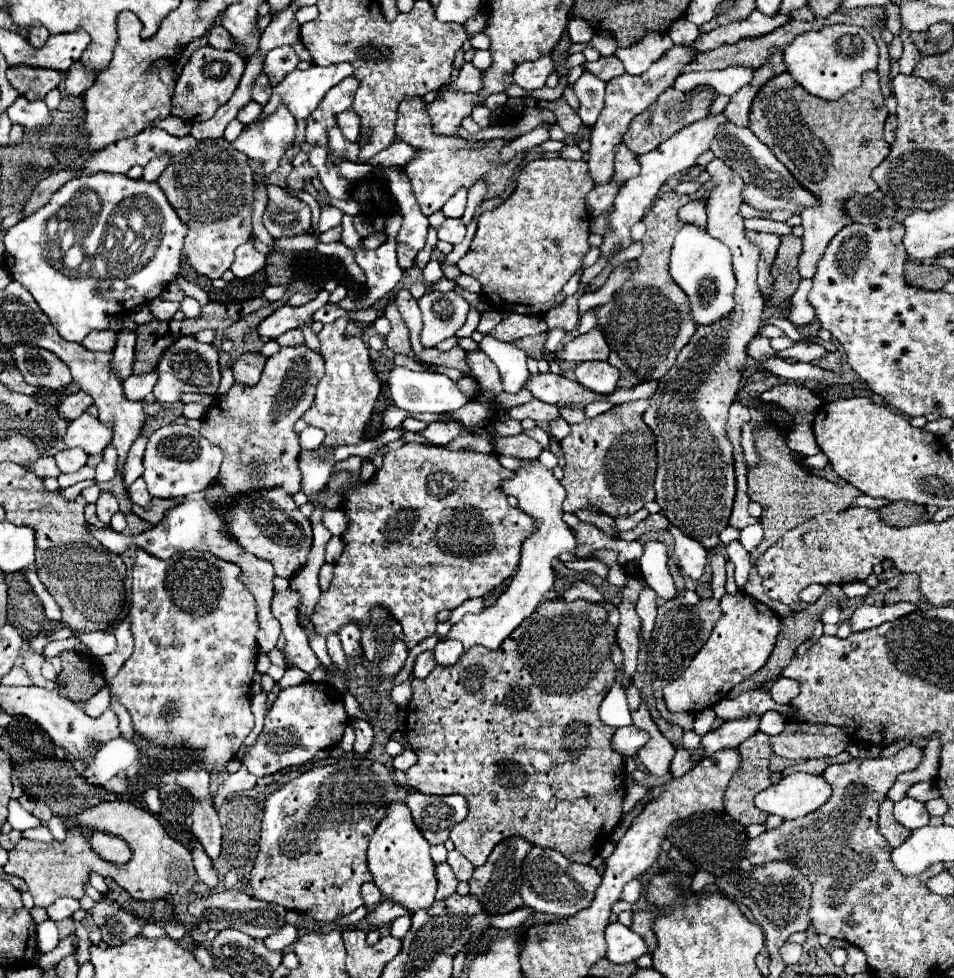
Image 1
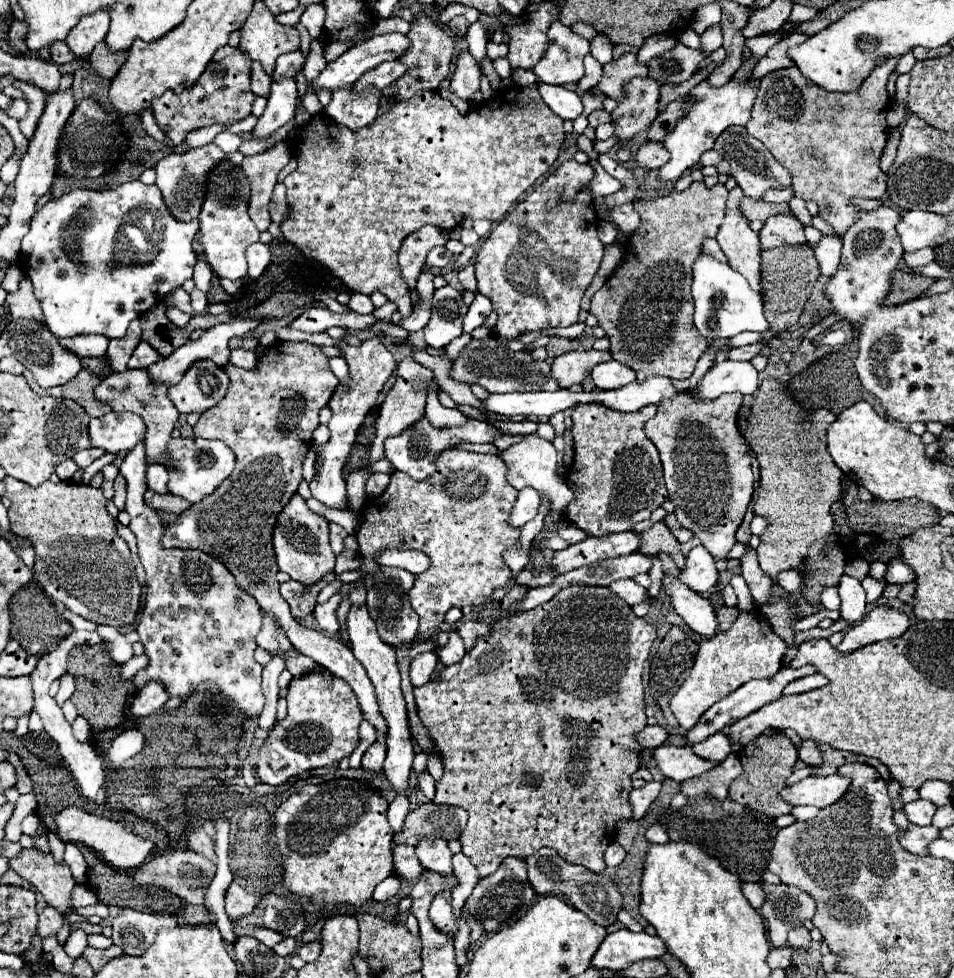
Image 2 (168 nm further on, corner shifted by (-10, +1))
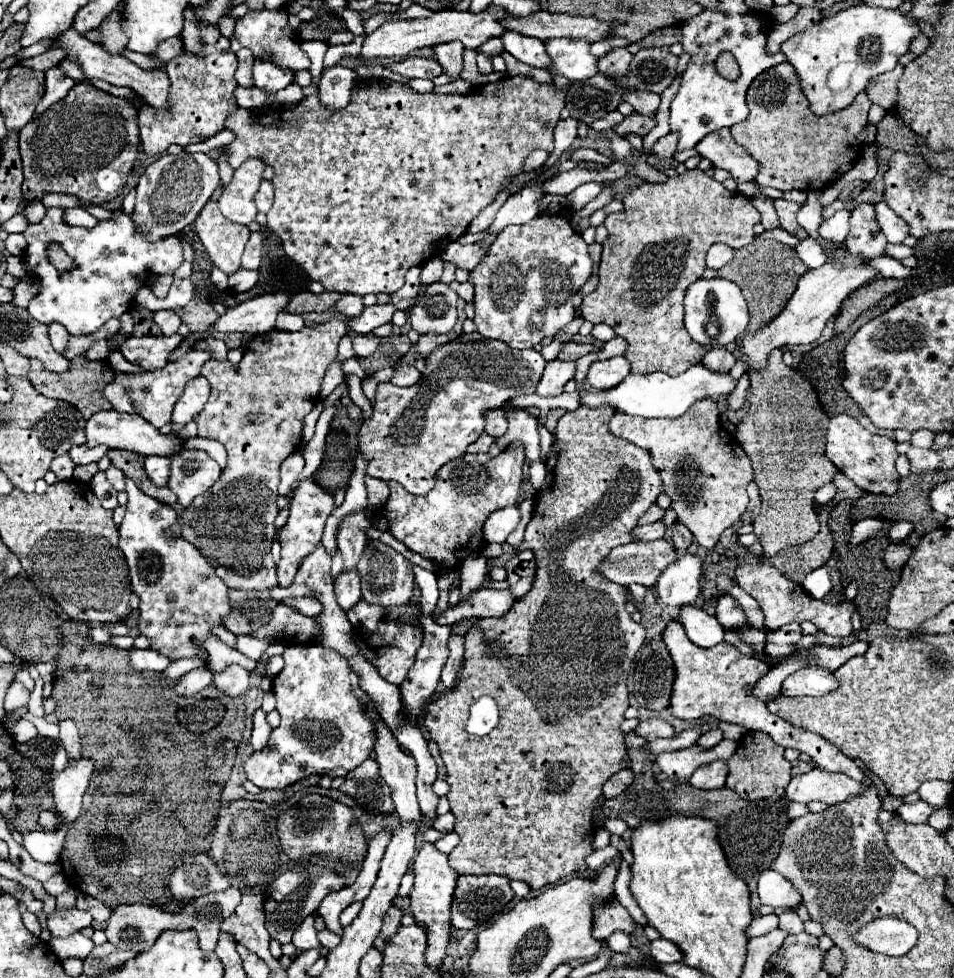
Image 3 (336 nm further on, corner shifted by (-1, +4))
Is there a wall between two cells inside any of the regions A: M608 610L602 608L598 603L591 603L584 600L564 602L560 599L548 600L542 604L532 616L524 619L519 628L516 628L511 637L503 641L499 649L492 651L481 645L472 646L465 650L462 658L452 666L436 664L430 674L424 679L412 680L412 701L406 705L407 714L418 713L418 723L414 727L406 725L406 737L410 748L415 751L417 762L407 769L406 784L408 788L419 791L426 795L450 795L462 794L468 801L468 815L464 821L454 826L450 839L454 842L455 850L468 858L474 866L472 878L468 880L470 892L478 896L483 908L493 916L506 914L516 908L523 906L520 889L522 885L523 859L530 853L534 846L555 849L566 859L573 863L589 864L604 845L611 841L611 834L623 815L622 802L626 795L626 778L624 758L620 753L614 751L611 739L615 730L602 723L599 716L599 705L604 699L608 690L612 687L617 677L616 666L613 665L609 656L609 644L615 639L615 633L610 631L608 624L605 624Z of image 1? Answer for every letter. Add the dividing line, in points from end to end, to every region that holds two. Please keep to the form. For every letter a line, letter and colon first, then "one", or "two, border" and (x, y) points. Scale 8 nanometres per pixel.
A: two, border (535, 845), (518, 834), (507, 836), (491, 849), (486, 860), (481, 865), (474, 868)

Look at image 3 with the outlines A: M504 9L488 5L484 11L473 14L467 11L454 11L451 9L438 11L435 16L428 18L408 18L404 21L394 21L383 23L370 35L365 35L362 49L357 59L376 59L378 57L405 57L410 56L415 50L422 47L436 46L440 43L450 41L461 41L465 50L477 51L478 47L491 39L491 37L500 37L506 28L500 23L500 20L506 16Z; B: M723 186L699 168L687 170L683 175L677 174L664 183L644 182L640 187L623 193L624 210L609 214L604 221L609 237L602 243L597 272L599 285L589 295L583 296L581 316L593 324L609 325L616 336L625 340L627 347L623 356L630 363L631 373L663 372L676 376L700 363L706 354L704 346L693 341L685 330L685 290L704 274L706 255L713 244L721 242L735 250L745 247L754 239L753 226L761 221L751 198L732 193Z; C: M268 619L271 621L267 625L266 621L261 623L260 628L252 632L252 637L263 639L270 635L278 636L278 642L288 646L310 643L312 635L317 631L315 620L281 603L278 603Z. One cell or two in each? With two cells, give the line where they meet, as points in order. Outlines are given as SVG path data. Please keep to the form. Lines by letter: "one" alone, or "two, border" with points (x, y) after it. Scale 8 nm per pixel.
A: one
B: one
C: one

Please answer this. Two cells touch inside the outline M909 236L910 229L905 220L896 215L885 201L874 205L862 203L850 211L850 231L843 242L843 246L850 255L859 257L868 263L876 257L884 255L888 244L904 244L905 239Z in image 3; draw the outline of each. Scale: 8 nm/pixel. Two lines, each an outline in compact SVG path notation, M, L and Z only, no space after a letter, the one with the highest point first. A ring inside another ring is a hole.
M885 201L875 203L876 219L888 244L904 244L910 236L910 229L905 220L896 215Z
M862 203L850 211L850 231L843 242L844 250L868 263L884 255L887 245L873 204Z

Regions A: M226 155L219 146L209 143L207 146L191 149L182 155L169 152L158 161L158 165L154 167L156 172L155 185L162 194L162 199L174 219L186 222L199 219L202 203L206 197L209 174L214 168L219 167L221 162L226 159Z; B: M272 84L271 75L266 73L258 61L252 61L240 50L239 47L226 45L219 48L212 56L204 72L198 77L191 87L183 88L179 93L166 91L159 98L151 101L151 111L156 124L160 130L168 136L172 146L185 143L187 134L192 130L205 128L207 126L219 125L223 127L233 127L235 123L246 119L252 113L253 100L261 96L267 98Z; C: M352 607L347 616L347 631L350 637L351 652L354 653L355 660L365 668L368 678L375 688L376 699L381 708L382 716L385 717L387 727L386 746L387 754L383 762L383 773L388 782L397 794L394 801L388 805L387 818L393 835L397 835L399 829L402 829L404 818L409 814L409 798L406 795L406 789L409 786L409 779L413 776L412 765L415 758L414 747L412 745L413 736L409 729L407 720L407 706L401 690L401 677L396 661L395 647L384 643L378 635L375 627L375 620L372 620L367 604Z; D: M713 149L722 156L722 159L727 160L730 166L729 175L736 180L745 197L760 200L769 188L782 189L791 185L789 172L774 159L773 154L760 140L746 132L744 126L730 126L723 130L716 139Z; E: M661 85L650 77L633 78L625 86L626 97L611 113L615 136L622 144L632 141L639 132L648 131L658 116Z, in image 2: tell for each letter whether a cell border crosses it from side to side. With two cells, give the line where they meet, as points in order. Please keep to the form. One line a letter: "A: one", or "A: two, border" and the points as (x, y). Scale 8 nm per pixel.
A: one
B: two, border (252, 61), (249, 82), (250, 89), (255, 96)
C: one
D: one
E: one

